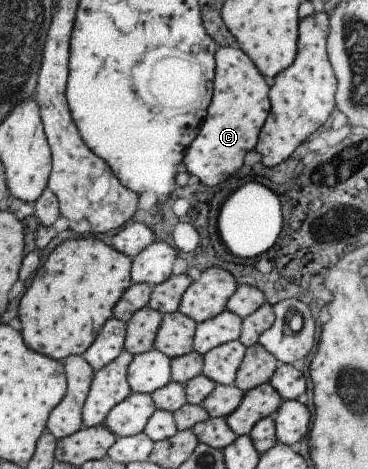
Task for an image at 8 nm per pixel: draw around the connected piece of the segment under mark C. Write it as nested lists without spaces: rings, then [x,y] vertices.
[[[236,45],[218,47],[213,93],[198,134],[184,151],[181,166],[204,186],[214,186],[243,166],[244,155],[255,148],[259,130],[269,113],[269,87],[254,63]]]

